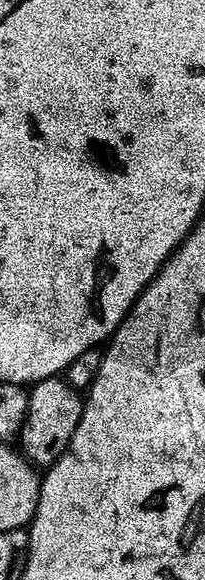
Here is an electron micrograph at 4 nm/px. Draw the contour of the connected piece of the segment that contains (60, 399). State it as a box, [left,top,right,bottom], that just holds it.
[21,376,84,467]

